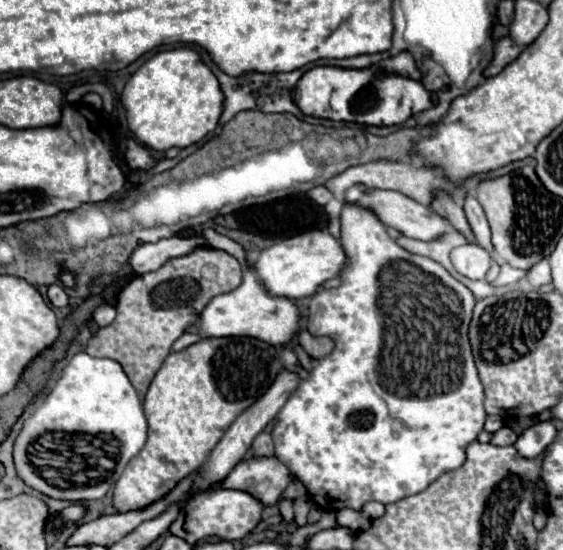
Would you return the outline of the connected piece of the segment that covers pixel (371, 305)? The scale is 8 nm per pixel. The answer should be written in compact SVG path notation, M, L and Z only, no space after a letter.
M344 204L342 210L342 248L346 252L346 266L340 272L340 286L330 290L320 290L310 300L310 316L308 330L312 336L330 336L334 340L334 350L322 360L312 360L312 370L304 380L300 380L298 388L288 396L282 410L276 414L276 424L272 428L272 440L276 448L276 458L288 466L296 480L300 480L312 502L322 510L338 512L342 508L352 508L356 512L370 500L392 504L406 496L418 494L426 490L440 474L448 470L456 470L466 460L466 446L476 440L476 436L484 430L484 388L478 378L478 370L474 366L472 348L468 340L468 326L474 310L474 294L456 278L452 278L440 264L426 256L412 254L400 248L388 234L386 226L380 224L374 212L368 212L356 204Z

